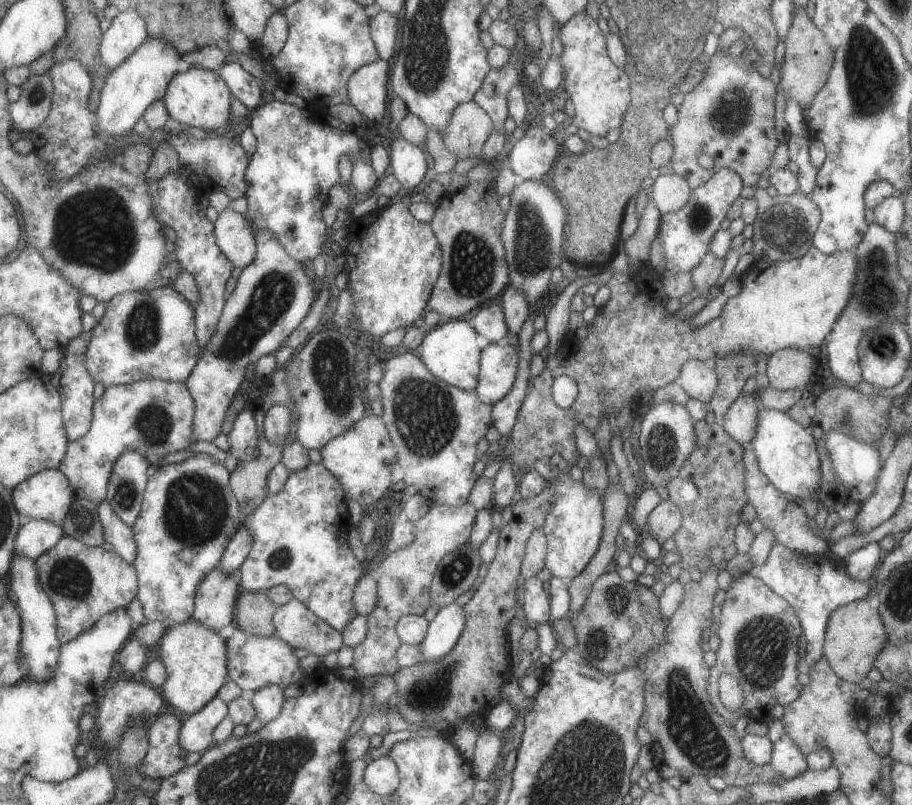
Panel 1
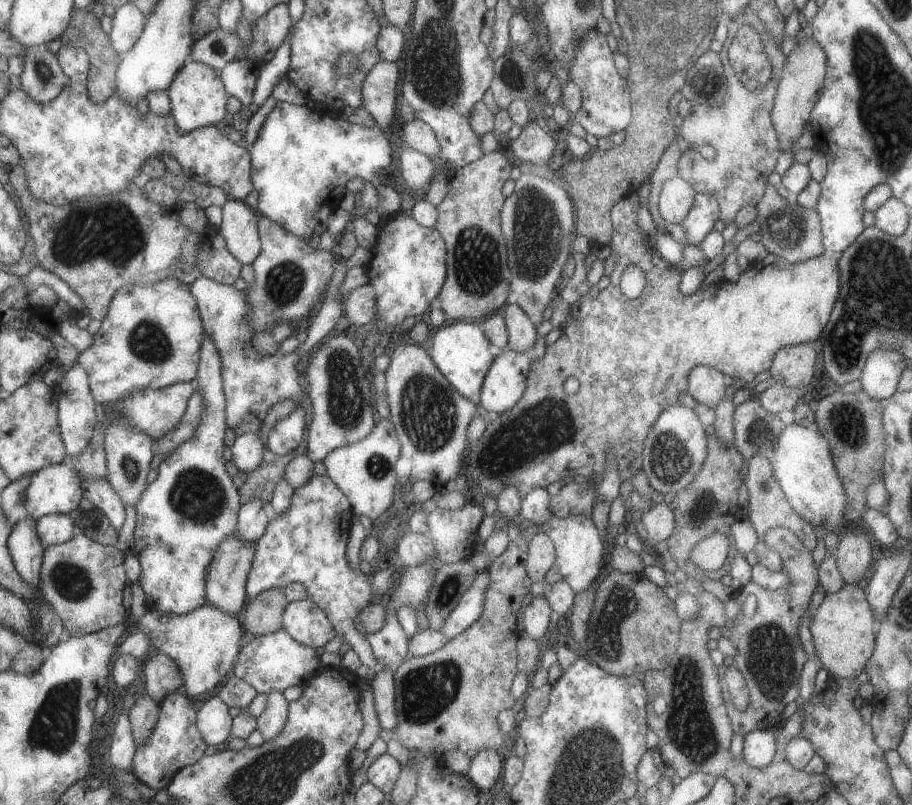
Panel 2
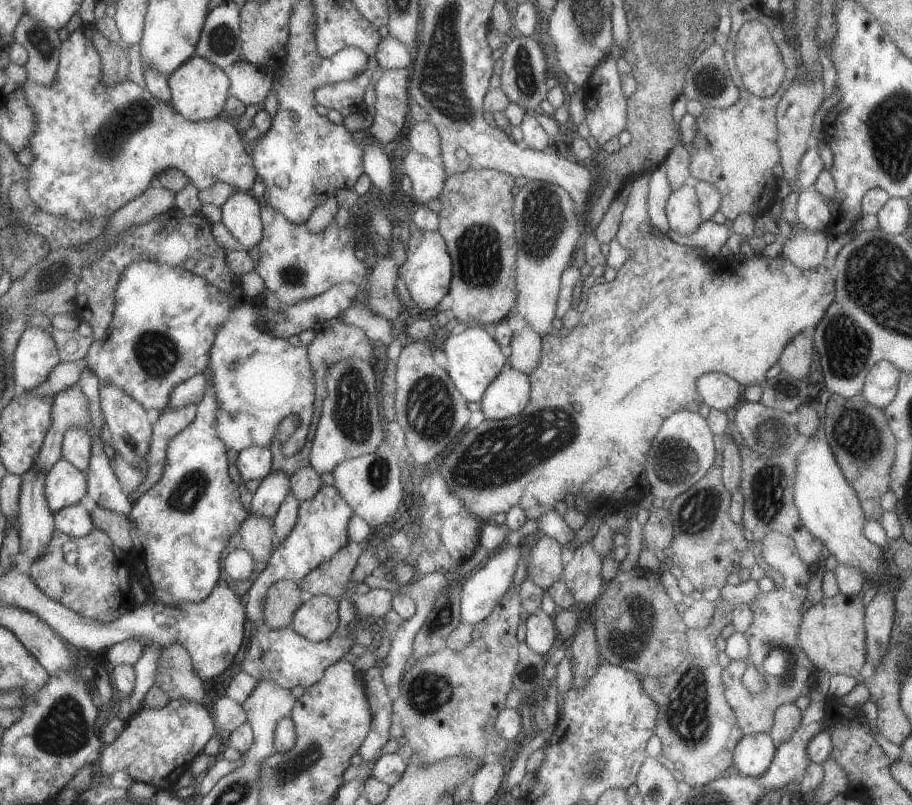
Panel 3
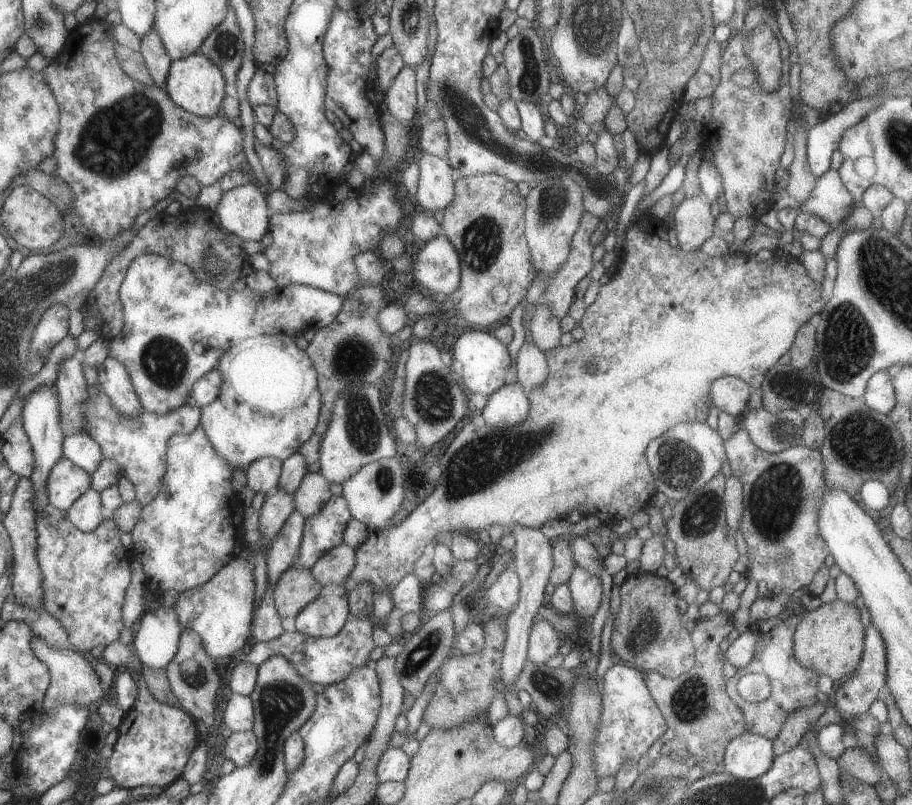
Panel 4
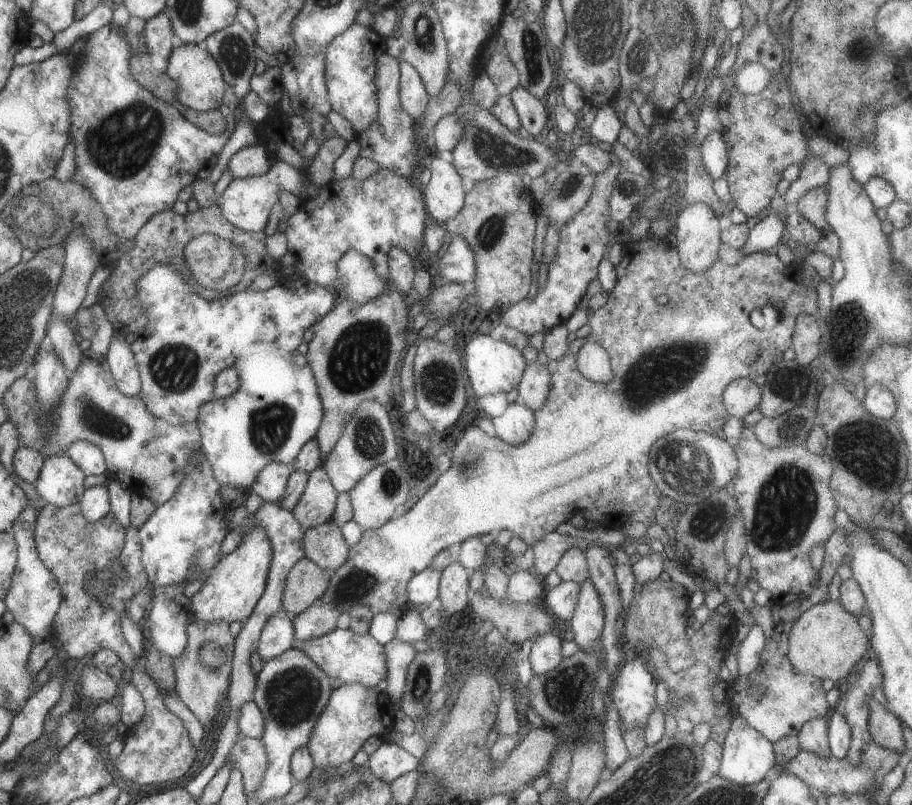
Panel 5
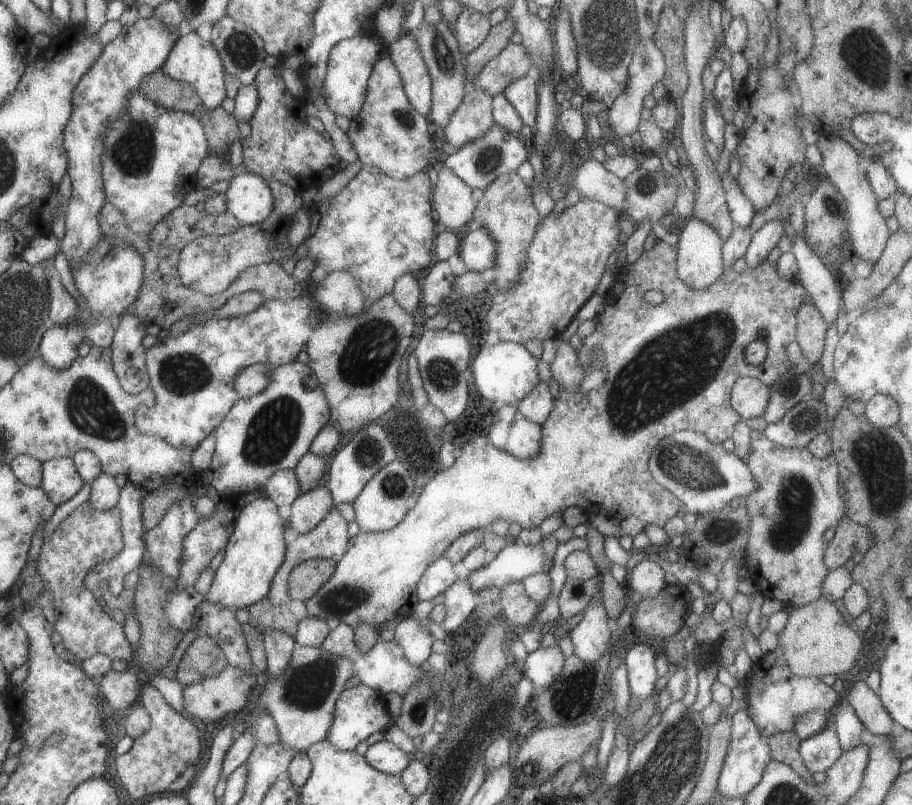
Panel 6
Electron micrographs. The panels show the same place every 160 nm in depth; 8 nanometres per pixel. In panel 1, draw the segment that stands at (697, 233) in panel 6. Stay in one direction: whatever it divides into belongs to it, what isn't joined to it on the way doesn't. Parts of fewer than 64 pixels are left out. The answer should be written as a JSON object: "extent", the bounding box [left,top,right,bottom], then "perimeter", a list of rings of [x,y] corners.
{"extent":[650,173,691,214],"perimeter":[[[653,173],[650,201],[659,214],[668,214],[683,208],[689,199],[689,192],[691,189],[681,176],[674,173],[663,176]]]}

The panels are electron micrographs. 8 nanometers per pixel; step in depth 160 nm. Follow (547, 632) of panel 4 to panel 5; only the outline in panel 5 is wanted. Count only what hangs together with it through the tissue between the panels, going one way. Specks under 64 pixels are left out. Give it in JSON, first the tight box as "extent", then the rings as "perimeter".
{"extent":[529,633,562,674],"perimeter":[[[550,633],[535,638],[529,650],[529,663],[533,674],[544,674],[561,662],[561,642],[562,640]]]}

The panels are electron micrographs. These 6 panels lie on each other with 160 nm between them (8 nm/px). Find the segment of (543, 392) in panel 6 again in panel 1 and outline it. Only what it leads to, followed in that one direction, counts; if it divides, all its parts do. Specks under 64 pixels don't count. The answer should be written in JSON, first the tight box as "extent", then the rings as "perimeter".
{"extent":[500,285,531,335],"perimeter":[[[508,285],[500,296],[508,333],[517,335],[521,326],[531,316],[529,314],[529,304],[523,296],[523,290],[519,292],[515,286]]]}

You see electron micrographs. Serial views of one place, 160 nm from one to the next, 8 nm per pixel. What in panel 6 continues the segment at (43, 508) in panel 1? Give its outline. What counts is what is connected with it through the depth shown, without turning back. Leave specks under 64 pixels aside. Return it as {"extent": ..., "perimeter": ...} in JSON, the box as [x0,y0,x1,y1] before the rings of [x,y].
{"extent":[43,457,85,506],"perimeter":[[[73,457],[54,458],[45,461],[43,466],[43,488],[57,506],[71,500],[85,486],[84,478],[79,474]]]}

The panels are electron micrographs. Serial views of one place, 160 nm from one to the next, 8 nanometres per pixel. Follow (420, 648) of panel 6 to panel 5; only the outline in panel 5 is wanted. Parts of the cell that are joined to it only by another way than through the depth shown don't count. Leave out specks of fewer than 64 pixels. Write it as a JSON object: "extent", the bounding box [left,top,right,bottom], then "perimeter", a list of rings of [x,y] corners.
{"extent":[382,639,418,705],"perimeter":[[[392,639],[383,646],[385,654],[385,680],[382,689],[392,705],[400,705],[405,683],[405,672],[409,662],[418,654],[411,643]]]}

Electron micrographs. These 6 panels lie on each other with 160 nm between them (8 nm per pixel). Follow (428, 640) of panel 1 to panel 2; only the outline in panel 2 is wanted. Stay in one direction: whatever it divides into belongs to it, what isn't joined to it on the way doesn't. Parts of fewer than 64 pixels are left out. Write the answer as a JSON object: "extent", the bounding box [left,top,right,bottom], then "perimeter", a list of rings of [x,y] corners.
{"extent":[439,571,489,640],"perimeter":[[[487,571],[475,574],[467,592],[459,598],[457,606],[447,614],[443,626],[439,628],[439,634],[443,634],[447,640],[466,630],[483,612],[483,592],[489,586],[487,574]]]}

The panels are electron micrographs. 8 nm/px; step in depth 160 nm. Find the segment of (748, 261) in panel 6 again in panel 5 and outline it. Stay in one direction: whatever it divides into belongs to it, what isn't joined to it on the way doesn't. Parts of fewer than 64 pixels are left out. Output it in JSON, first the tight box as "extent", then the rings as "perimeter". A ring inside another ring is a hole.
{"extent":[741,155,830,254],"perimeter":[[[809,155],[799,167],[797,179],[790,183],[783,196],[785,204],[795,203],[807,190],[825,186],[828,182],[830,167],[819,156]],[[770,210],[760,222],[757,222],[747,236],[745,244],[741,246],[741,253],[747,254],[762,252],[769,248],[776,247],[786,238],[785,228],[783,227],[783,218]]]}

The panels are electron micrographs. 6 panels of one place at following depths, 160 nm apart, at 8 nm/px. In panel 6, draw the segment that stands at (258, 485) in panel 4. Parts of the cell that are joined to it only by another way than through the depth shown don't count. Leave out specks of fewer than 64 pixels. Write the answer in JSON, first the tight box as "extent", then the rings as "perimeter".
{"extent":[263,470,301,507],"perimeter":[[[292,470],[275,471],[263,487],[265,497],[277,507],[290,506],[301,494],[300,484]]]}

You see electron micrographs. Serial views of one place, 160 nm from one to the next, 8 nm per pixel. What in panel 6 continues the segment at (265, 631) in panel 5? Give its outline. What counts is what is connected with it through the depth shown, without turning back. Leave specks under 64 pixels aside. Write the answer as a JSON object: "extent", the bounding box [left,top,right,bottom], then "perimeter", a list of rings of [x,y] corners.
{"extent":[262,630,296,679],"perimeter":[[[278,630],[263,635],[262,640],[267,663],[264,675],[274,679],[286,669],[296,644],[288,634]]]}

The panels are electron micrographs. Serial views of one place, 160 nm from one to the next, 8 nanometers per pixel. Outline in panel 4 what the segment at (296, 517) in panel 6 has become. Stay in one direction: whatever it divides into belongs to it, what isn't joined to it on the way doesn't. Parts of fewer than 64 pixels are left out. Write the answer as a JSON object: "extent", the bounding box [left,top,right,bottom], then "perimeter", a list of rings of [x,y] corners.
{"extent":[292,473,332,518],"perimeter":[[[306,473],[292,494],[294,510],[304,518],[318,514],[320,507],[332,496],[329,484],[320,473]]]}

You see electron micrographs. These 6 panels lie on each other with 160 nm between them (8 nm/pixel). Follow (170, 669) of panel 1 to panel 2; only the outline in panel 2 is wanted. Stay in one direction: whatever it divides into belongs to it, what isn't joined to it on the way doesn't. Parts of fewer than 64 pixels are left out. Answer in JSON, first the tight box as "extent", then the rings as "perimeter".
{"extent":[127,604,243,700],"perimeter":[[[203,604],[197,610],[181,615],[147,610],[141,618],[129,616],[127,622],[129,629],[133,627],[147,634],[150,644],[177,664],[183,680],[180,690],[189,700],[209,692],[220,684],[221,678],[233,669],[239,654],[239,638],[243,630],[239,626],[238,617],[223,614],[219,608],[213,608],[209,604]]]}

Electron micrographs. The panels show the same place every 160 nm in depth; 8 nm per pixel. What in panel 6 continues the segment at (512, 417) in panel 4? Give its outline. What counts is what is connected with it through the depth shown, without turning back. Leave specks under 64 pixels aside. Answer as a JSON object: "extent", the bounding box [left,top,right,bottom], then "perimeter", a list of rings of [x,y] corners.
{"extent":[507,415,542,459],"perimeter":[[[516,415],[507,436],[507,452],[518,459],[532,459],[539,452],[542,432],[539,425]]]}

